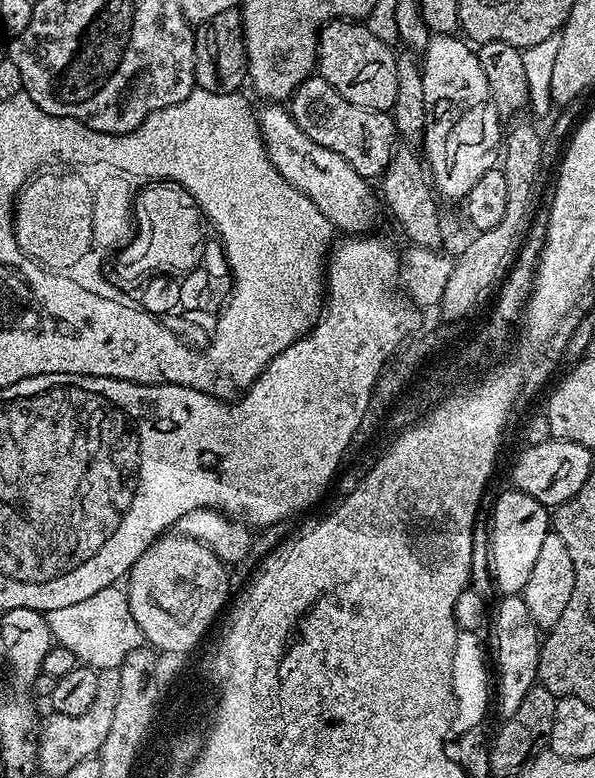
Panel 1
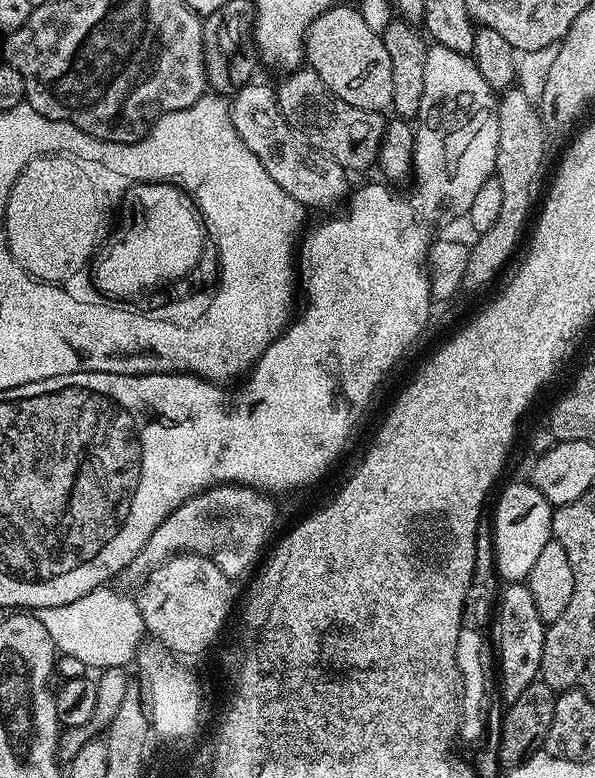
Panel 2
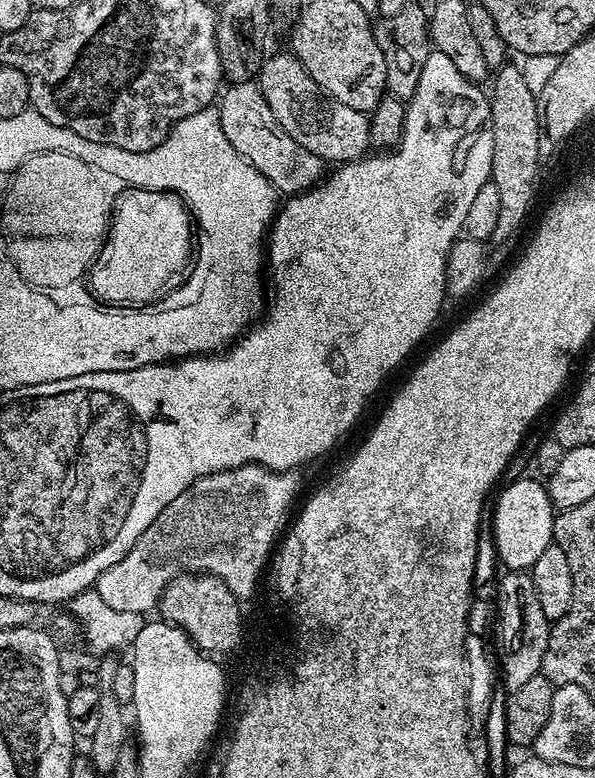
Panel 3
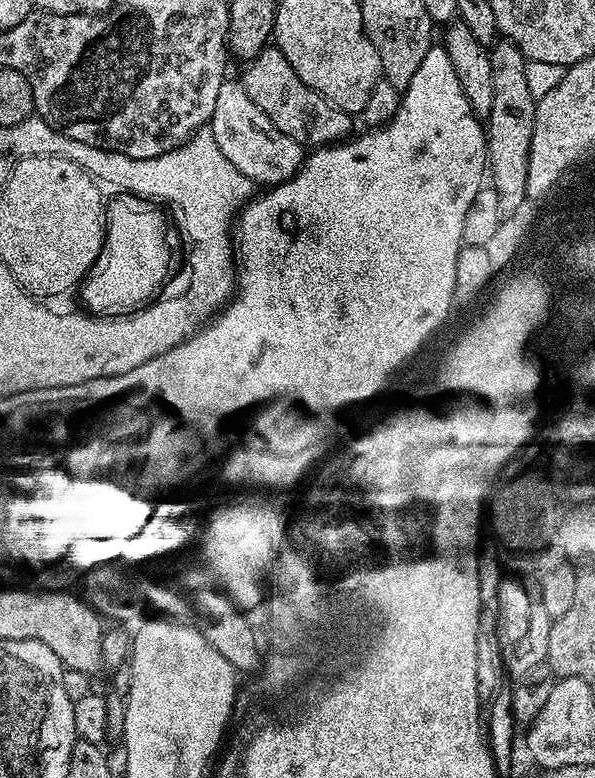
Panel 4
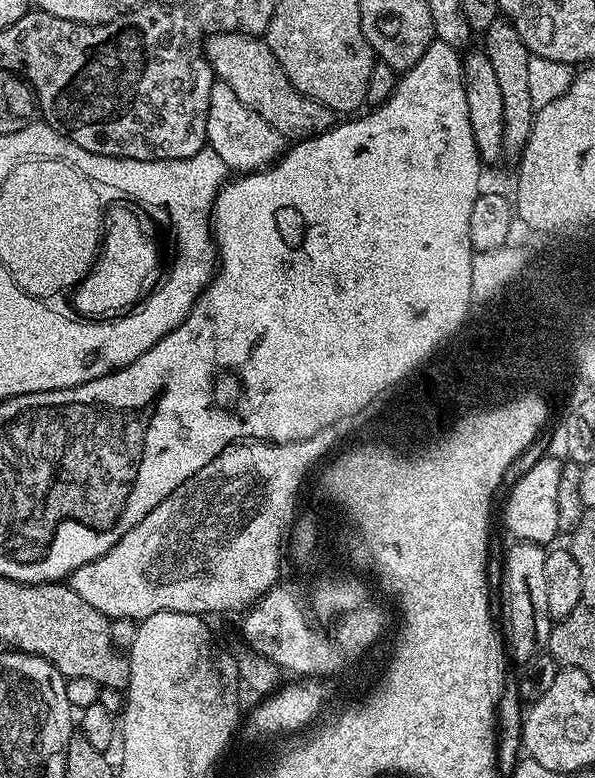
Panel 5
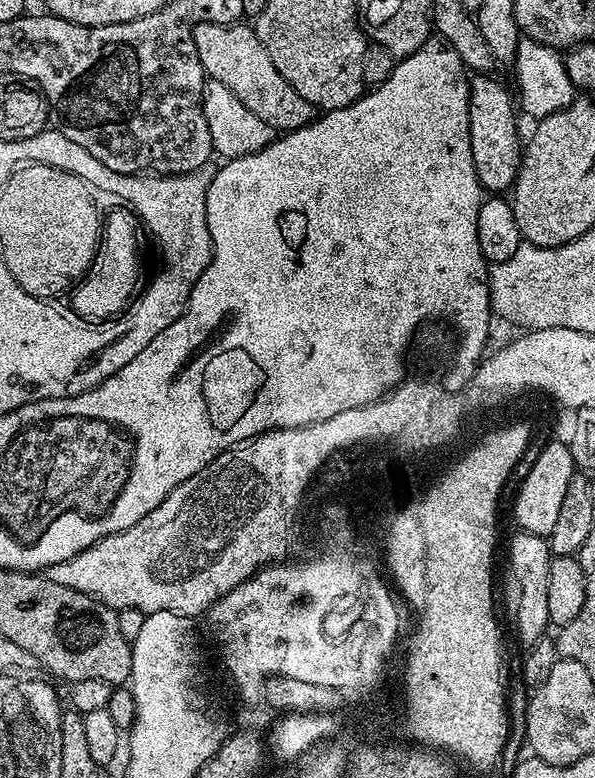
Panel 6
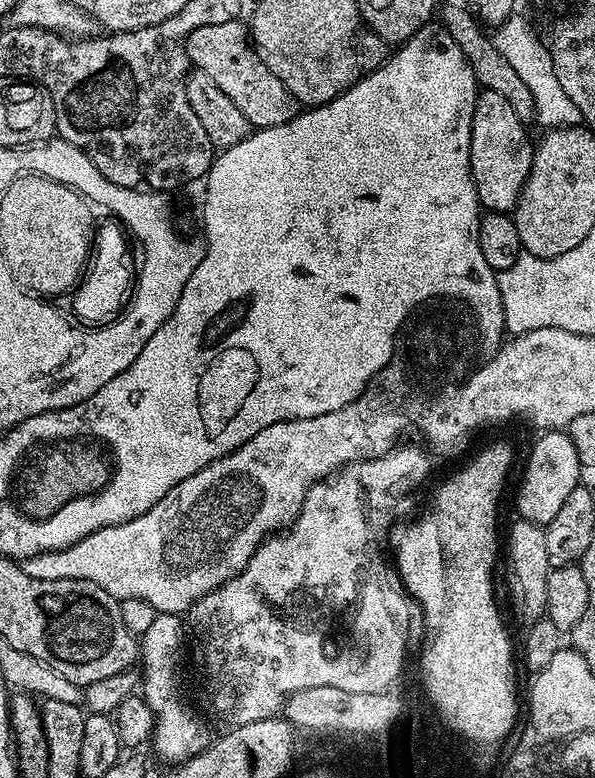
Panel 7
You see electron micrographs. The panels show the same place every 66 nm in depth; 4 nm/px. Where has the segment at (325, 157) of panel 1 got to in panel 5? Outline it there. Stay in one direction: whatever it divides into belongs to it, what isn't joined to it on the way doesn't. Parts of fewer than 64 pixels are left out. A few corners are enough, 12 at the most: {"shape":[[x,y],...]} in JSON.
{"shape":[[228,83],[211,88],[207,145],[227,169],[271,167],[286,138]]}

